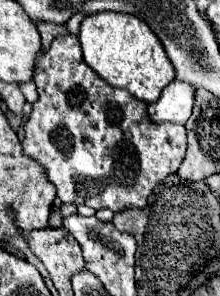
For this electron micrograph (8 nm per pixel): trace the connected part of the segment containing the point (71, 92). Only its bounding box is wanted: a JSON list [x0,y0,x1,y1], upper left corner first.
[23,34,187,212]

